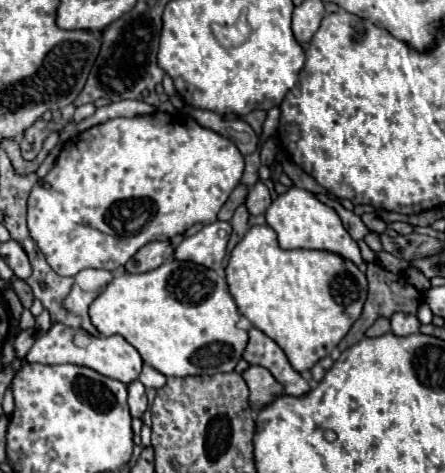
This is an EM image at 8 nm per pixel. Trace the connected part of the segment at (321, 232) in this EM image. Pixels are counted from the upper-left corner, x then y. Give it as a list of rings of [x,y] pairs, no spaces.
[[[295,185],[289,187],[289,191],[279,195],[271,203],[271,207],[265,211],[265,219],[267,219],[267,225],[275,229],[279,237],[279,245],[283,249],[323,249],[323,251],[337,253],[345,259],[351,259],[355,265],[363,263],[355,239],[347,233],[335,209],[321,203],[313,193],[305,189],[299,189]]]

